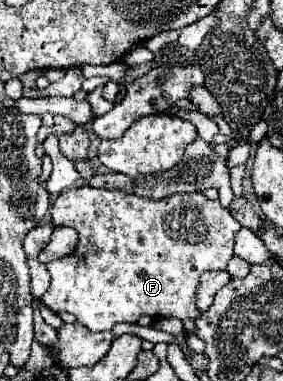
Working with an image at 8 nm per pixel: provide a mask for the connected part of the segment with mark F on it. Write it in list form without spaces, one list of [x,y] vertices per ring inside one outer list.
[[[76,187],[76,189],[68,189],[64,193],[58,195],[58,199],[52,205],[52,221],[54,223],[64,223],[72,229],[78,231],[78,247],[72,255],[66,255],[62,259],[57,259],[46,264],[48,272],[50,273],[51,283],[48,291],[41,297],[42,302],[46,303],[54,313],[60,311],[68,311],[72,315],[76,315],[76,319],[88,327],[90,331],[106,331],[116,323],[136,323],[140,315],[148,313],[152,317],[178,317],[178,319],[200,319],[202,313],[198,311],[196,305],[196,291],[198,291],[198,277],[202,271],[206,269],[226,269],[226,263],[232,259],[232,247],[234,247],[234,235],[236,231],[242,227],[228,209],[224,209],[218,201],[210,201],[206,199],[202,193],[184,193],[184,195],[172,195],[160,201],[152,201],[146,197],[138,197],[138,195],[128,195],[122,191],[108,191],[108,189],[92,189],[92,187]]]

